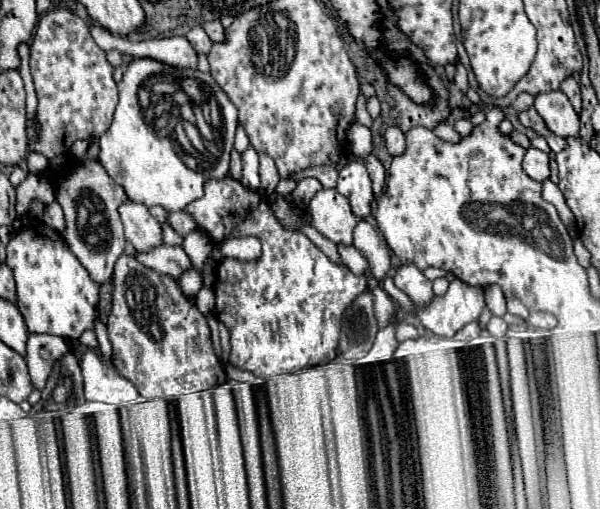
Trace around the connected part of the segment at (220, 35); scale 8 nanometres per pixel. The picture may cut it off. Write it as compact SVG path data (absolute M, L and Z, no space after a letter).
M214 20L214 22L204 22L202 28L204 28L204 32L208 34L208 38L210 38L212 42L222 42L222 40L224 40L224 28L222 28L222 24L220 24L218 20Z

